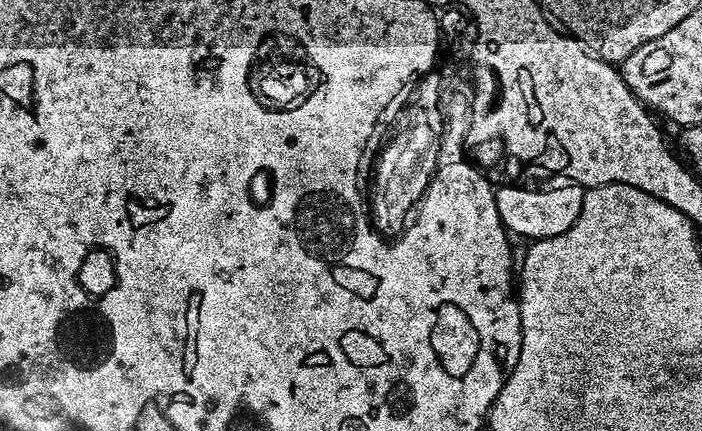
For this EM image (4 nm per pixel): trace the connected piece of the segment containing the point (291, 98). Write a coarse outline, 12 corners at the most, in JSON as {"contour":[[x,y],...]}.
{"contour":[[268,28],[244,80],[264,112],[312,104],[324,68],[296,32]]}

